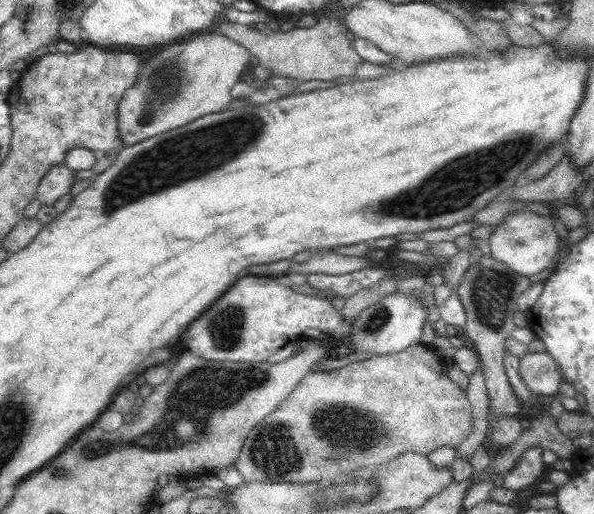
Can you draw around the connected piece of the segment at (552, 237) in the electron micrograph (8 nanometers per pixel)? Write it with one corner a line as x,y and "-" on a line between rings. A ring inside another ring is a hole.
530,211
528,213
512,212
506,215
504,221
498,225
498,229
490,235
487,241
493,259
504,263
515,273
528,278
551,267
555,256
558,255
560,245
560,239
554,231
553,219
548,214
539,215

